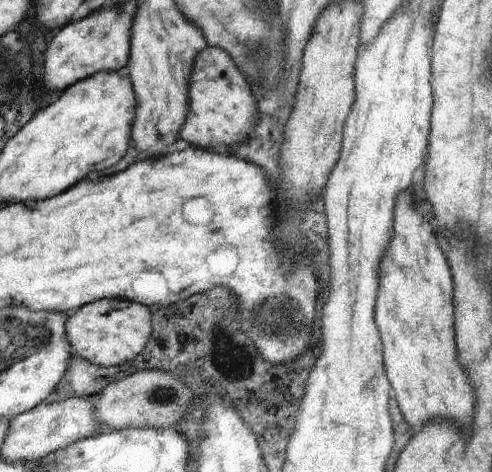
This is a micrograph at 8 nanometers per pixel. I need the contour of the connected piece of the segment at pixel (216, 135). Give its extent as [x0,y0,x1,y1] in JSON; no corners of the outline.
[182,46,260,148]

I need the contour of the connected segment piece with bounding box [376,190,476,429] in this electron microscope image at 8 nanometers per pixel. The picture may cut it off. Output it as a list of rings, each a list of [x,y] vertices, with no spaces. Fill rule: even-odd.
[[[404,192],[404,196],[400,196],[400,204],[396,204],[396,236],[392,236],[392,252],[388,252],[388,260],[384,260],[384,280],[380,280],[380,304],[376,304],[376,324],[380,324],[380,332],[384,332],[384,360],[388,360],[388,380],[392,380],[392,388],[396,388],[396,400],[398,400],[398,408],[402,412],[402,416],[406,418],[406,422],[411,428],[422,428],[428,422],[434,422],[436,416],[458,422],[460,426],[466,426],[468,422],[472,422],[474,418],[474,388],[468,384],[468,376],[464,374],[462,366],[458,364],[458,352],[456,352],[456,342],[454,342],[454,302],[452,302],[452,292],[454,292],[454,280],[452,280],[452,272],[450,266],[442,254],[442,250],[436,244],[434,232],[430,228],[430,224],[424,220],[424,216],[418,212],[418,208],[414,204],[414,196],[412,192]]]

